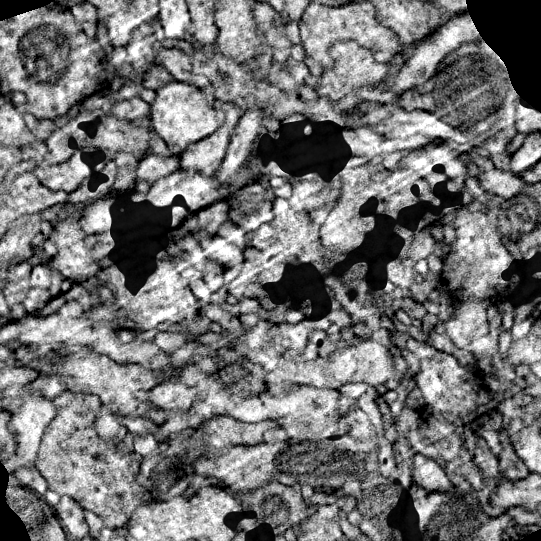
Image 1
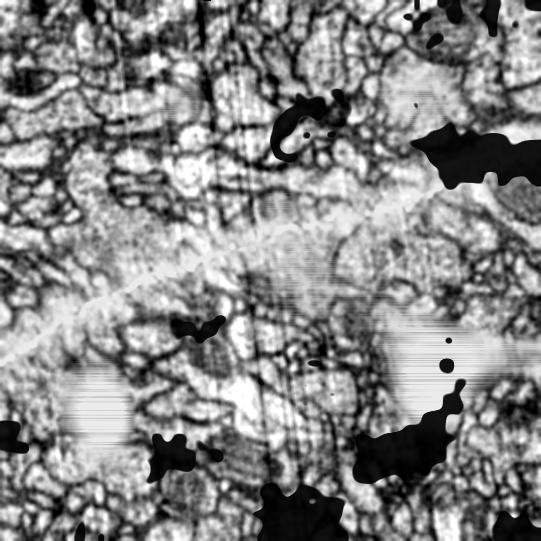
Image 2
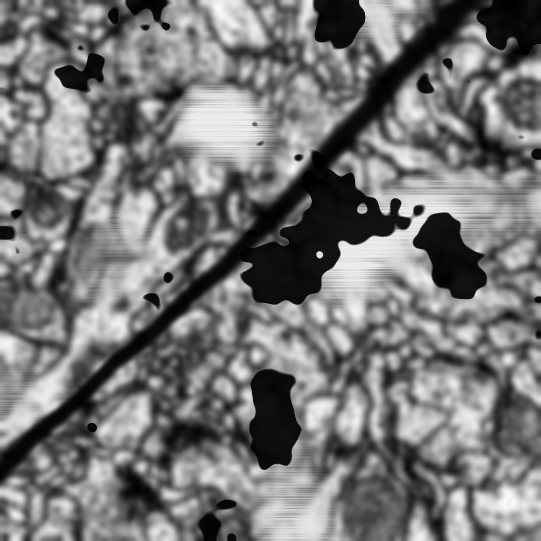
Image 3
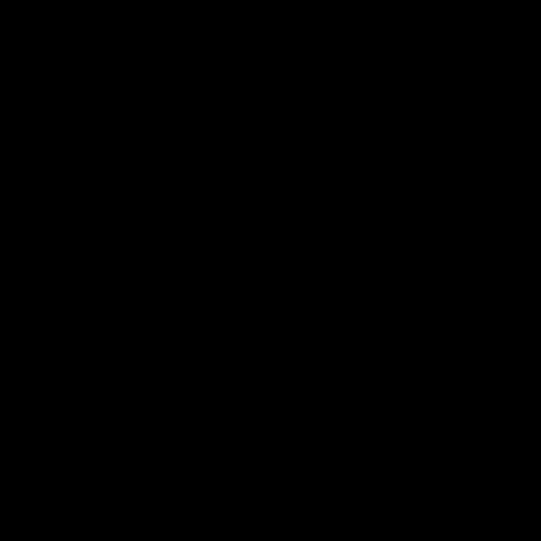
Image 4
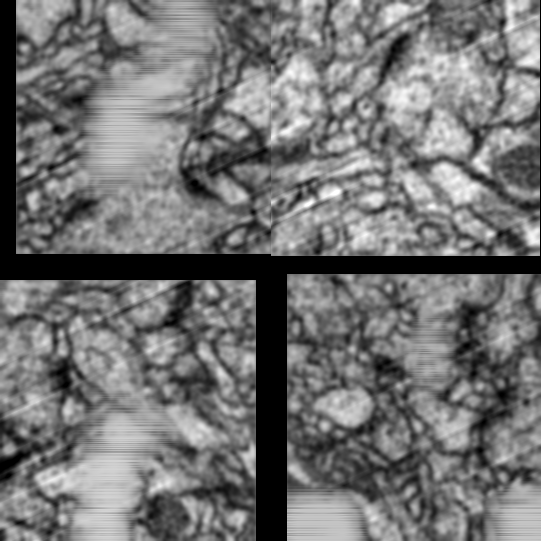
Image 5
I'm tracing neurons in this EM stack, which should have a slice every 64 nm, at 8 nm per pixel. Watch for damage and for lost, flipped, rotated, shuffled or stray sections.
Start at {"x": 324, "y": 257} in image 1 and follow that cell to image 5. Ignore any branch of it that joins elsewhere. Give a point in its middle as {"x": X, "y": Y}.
{"x": 307, "y": 282}

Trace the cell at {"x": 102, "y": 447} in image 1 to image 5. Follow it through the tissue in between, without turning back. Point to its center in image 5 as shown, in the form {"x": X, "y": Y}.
{"x": 20, "y": 383}

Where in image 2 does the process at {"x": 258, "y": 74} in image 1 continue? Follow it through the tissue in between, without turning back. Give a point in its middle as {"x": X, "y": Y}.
{"x": 320, "y": 61}

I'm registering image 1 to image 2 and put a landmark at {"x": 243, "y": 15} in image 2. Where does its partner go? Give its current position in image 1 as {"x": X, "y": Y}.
{"x": 150, "y": 40}

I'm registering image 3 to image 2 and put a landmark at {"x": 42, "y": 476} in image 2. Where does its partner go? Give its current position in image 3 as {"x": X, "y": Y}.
{"x": 47, "y": 55}

